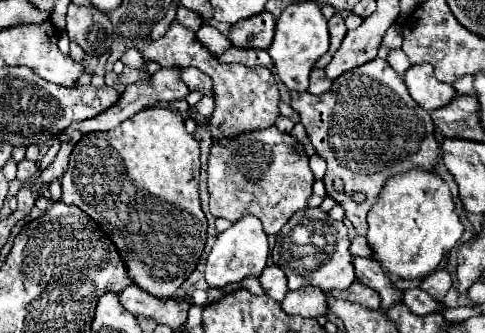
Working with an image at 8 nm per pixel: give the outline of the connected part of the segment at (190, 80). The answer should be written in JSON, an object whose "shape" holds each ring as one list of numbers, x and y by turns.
{"shape":[[187,67,181,71,181,79,183,83,191,89,191,91,199,91,203,95,211,95,213,93,213,83,211,79,207,79,205,73,201,73,199,69,195,67]]}

